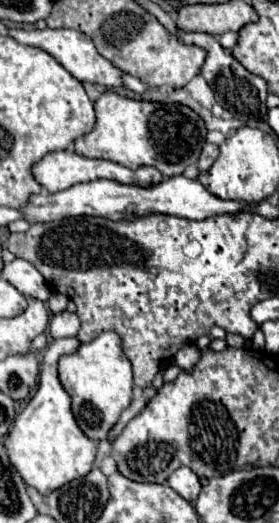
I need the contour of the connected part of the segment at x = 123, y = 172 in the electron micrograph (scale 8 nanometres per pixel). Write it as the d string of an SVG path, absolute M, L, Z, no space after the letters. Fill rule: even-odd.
M61 150L61 152L51 152L51 154L47 154L41 162L35 164L33 174L35 174L37 182L39 182L43 188L47 188L49 192L61 192L61 190L71 188L73 184L91 182L91 180L99 180L99 178L115 180L115 182L121 182L121 184L135 184L135 186L143 186L143 188L149 188L149 186L155 186L155 184L159 184L159 182L163 182L163 174L161 174L157 168L143 166L143 168L137 168L137 170L133 172L133 170L121 166L121 164L115 164L115 162L109 162L109 160L91 160L91 158L79 156L79 154L69 152L69 150Z

